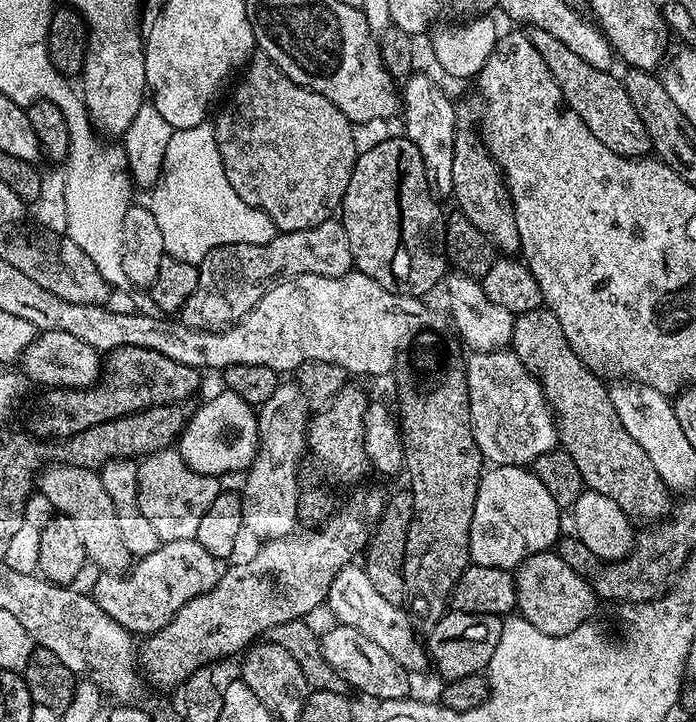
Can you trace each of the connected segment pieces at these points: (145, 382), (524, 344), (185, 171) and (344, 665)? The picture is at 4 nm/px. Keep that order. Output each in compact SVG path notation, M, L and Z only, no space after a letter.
M122 346L121 348L114 348L111 352L107 353L106 359L102 364L102 378L96 381L92 387L89 388L53 388L45 391L43 394L44 401L36 408L36 413L32 416L31 431L40 438L55 438L57 441L68 439L69 436L78 434L82 430L86 430L90 426L98 426L107 420L116 420L120 416L129 416L132 412L140 412L143 408L153 408L159 404L184 404L187 401L187 396L192 396L200 388L200 376L202 376L201 369L191 368L182 362L174 362L174 358L166 358L166 354L158 354L158 350L146 350L142 346Z
M541 306L516 317L511 347L539 380L556 417L559 447L574 458L574 466L578 466L585 485L612 498L632 522L665 519L670 512L670 490L662 478L658 478L658 470L654 470L650 458L646 458L646 450L642 450L642 446L626 434L626 426L618 422L608 388L603 384L605 381L574 354L554 313Z
M205 122L189 128L177 128L170 138L170 146L166 146L166 162L162 162L162 174L156 187L151 189L150 207L158 222L158 230L162 230L162 242L165 253L171 259L181 260L199 265L200 261L218 246L227 244L265 244L278 234L274 222L262 210L250 206L230 186L230 178L226 178L224 160L218 154L216 129Z
M333 623L333 628L328 628L320 636L320 649L322 658L330 662L330 666L341 676L351 689L357 688L360 692L365 692L368 696L373 696L376 702L385 700L403 700L409 695L408 680L410 674L382 646L377 646L375 642L370 642L362 630L354 630L354 626Z

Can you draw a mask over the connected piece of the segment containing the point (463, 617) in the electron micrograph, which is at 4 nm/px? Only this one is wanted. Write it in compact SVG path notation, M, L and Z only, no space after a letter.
M449 610L439 622L431 625L432 632L426 636L426 651L431 667L441 676L441 681L457 680L475 676L487 669L490 658L494 658L494 649L502 638L503 616L494 614L466 614Z

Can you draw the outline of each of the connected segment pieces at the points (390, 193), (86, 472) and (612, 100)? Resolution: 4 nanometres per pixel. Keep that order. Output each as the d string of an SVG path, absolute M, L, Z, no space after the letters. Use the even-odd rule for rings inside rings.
M407 135L392 136L389 140L380 140L377 144L372 144L368 149L361 151L356 157L356 165L350 174L350 186L346 186L346 194L342 198L338 209L339 219L346 230L346 238L350 238L350 250L352 251L352 263L355 271L368 276L368 270L372 270L372 260L376 254L376 242L374 242L374 218L380 216L384 218L384 224L392 222L396 224L396 218L402 218L400 206L396 206L396 178L398 172L406 174L418 174L418 204L424 208L424 250L422 250L422 264L430 264L432 272L428 276L428 284L420 290L412 290L412 296L421 298L435 293L441 287L446 273L449 271L450 264L446 259L444 250L444 222L446 219L445 209L440 209L441 201L436 193L430 190L426 182L426 166L422 162L422 154L418 154L418 146L408 140ZM430 252L430 256L428 256ZM445 271L445 272L444 272Z
M53 462L39 473L38 490L50 498L59 515L74 518L74 526L82 538L82 546L86 546L88 559L93 565L97 564L100 572L123 573L129 567L126 542L122 542L122 533L118 530L118 514L114 514L114 502L110 502L110 494L106 494L106 486L102 486L99 471Z
M529 27L526 35L534 42L534 48L538 50L538 54L542 54L550 74L554 74L554 82L558 82L558 86L562 90L564 103L574 110L574 114L578 114L578 118L582 118L582 122L586 122L586 126L590 126L590 134L594 134L594 138L598 138L598 142L602 142L602 146L610 146L610 150L633 158L644 158L652 152L650 134L646 130L642 118L638 118L638 110L634 110L634 102L630 102L630 94L624 88L621 77L615 76L615 71L598 70L594 66L590 66L590 62L578 58L578 54L574 54L574 50L570 50L570 46L558 42L558 38L554 38L554 34L546 34L546 30Z

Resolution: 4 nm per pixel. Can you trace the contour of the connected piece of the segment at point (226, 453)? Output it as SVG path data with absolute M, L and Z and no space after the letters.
M225 389L189 415L180 433L178 451L196 473L218 478L230 471L245 471L256 456L258 444L257 418L253 405Z

